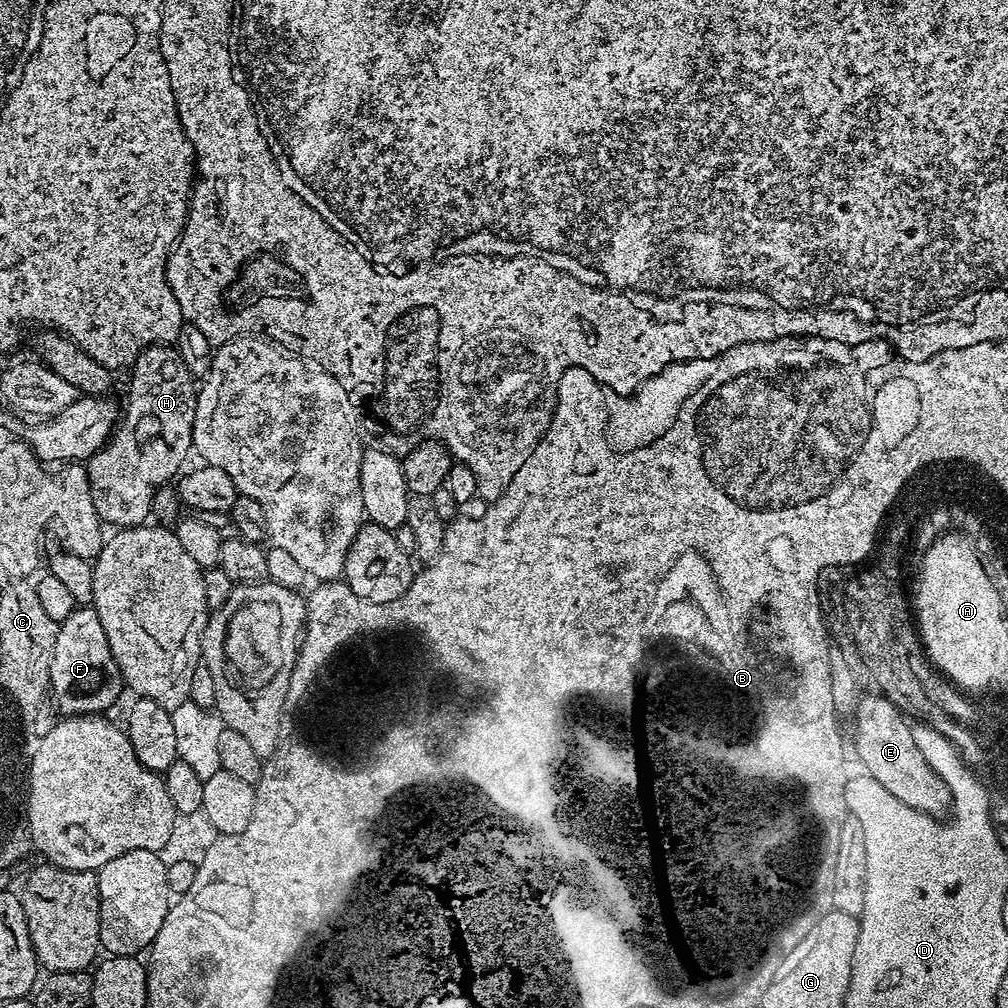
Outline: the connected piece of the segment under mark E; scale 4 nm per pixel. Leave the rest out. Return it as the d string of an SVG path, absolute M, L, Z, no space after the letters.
M877 695L877 700L861 699L855 705L856 725L852 728L850 744L856 747L856 756L867 775L874 777L878 783L898 802L906 802L919 812L928 816L943 817L951 809L952 795L942 782L942 778L922 758L918 746L914 746L912 724L899 709L891 704L884 695Z

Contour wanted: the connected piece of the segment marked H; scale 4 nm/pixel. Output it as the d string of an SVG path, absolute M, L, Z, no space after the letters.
M155 343L143 348L132 361L130 371L132 381L128 384L128 405L122 408L122 419L108 437L108 443L86 461L94 510L105 525L116 524L112 526L117 529L135 528L145 523L152 510L154 494L185 467L184 459L188 452L190 456L193 451L194 410L198 391L197 378L186 368L177 349L166 344Z

